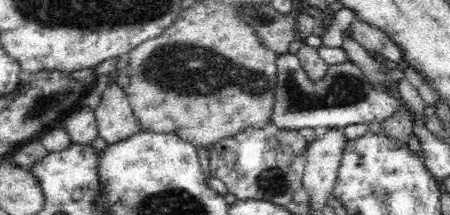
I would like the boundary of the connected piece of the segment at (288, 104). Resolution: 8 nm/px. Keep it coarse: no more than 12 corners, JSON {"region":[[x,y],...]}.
{"region":[[277,58],[272,130],[382,124],[401,99],[349,61]]}

